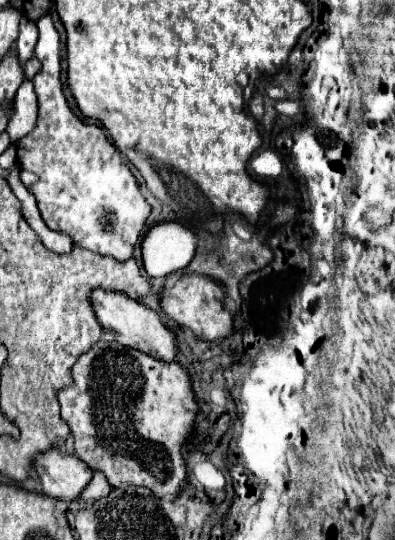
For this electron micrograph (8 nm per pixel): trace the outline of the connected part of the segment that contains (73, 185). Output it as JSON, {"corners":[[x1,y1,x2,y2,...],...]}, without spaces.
{"corners":[[42,16,38,30,36,58,42,62,42,70,32,80,40,106,38,124,32,134,18,142,18,162,22,170,38,176,38,182,30,190,38,200,48,228,68,234,74,246,108,254,116,260,128,260,142,240,152,206,144,200,136,178,108,134,96,124,86,124,72,112,60,80,62,42,52,18]]}

